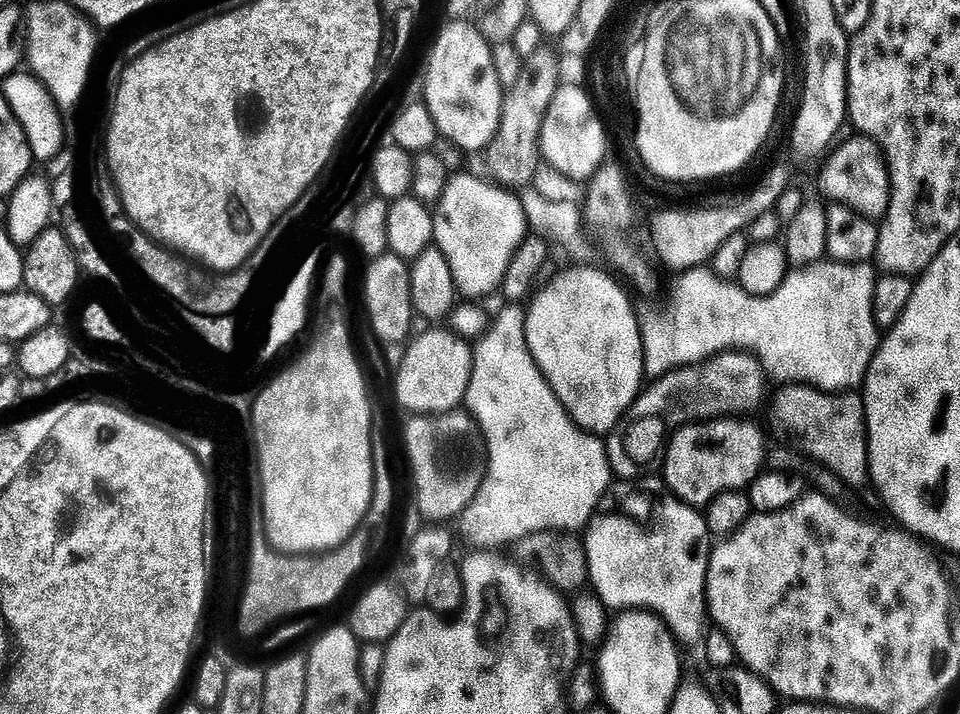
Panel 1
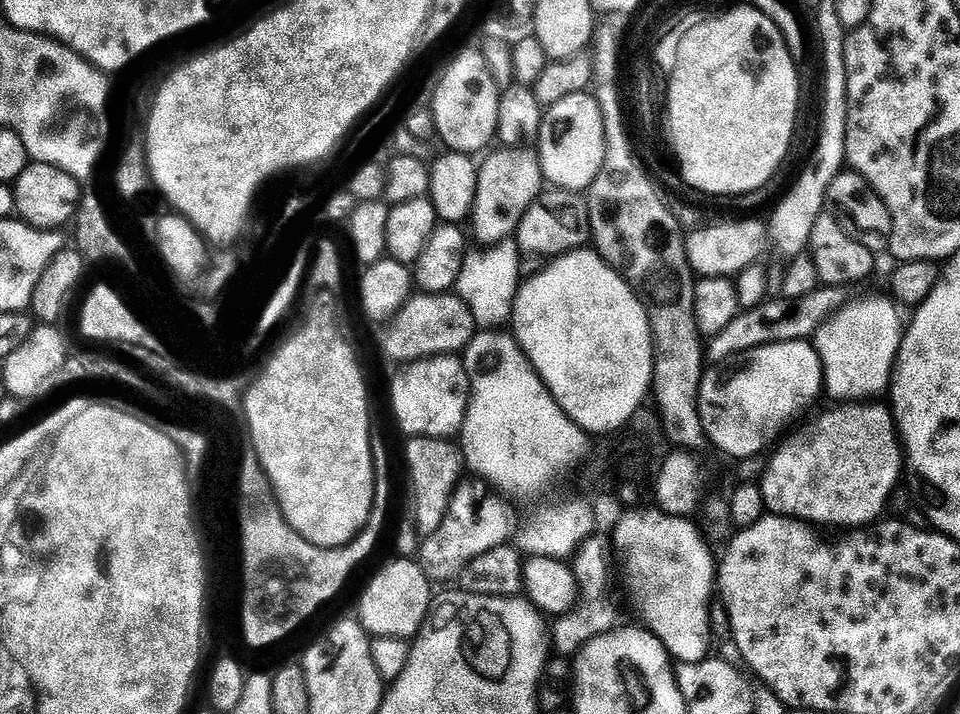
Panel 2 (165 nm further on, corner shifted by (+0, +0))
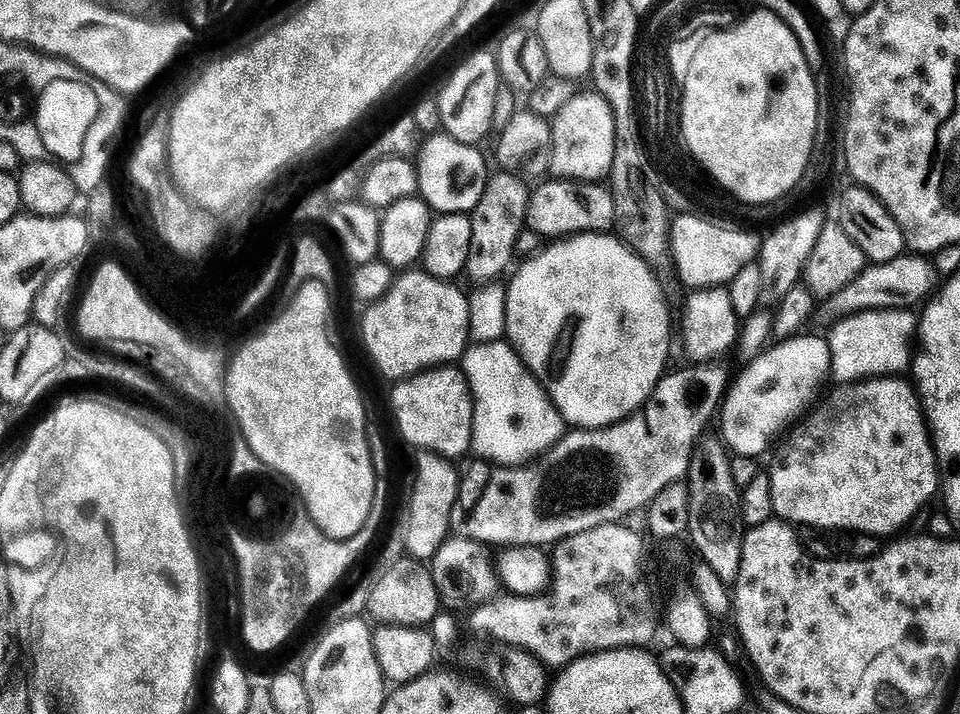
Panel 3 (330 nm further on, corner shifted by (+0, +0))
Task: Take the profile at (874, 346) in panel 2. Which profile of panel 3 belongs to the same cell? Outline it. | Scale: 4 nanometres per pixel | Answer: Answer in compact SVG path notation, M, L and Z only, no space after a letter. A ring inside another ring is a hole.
M873 310L854 312L837 319L832 333L827 333L832 355L831 379L841 385L855 384L873 378L892 378L909 371L914 359L914 337L918 332L918 316L912 310Z

